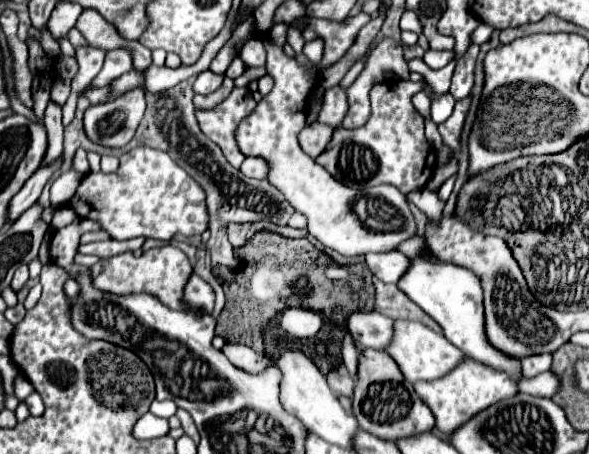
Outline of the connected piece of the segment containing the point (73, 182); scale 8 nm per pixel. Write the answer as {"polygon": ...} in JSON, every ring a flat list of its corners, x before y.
{"polygon":[[76,170,62,172,62,174,52,182,52,188,50,188,52,208,58,208,58,206,66,204,66,202,74,196,74,192,76,192,80,180,82,180,82,174,76,172]]}

